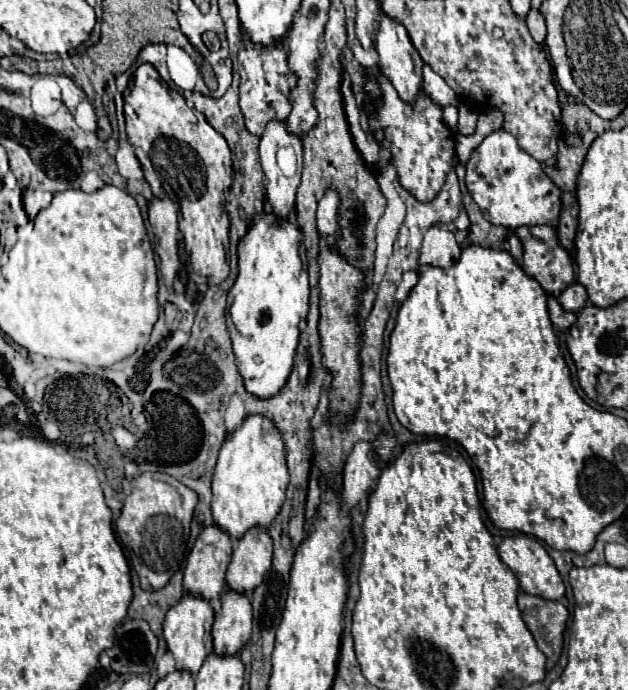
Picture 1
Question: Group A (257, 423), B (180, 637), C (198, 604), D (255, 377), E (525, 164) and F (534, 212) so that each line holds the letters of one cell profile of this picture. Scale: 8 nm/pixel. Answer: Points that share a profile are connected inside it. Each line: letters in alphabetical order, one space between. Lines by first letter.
A
B C
D
E F

